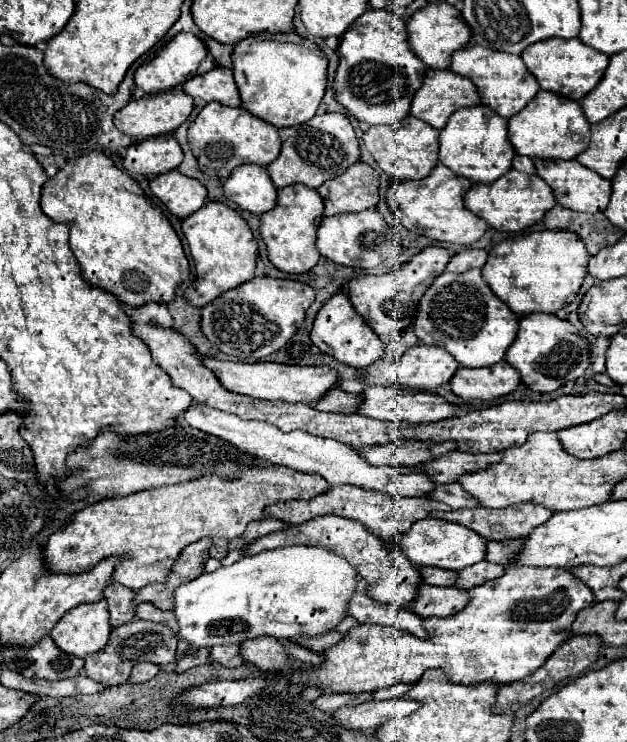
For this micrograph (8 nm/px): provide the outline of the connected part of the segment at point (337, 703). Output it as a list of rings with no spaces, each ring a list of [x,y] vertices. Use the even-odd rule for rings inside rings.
[[[323,694],[313,702],[313,706],[317,710],[321,710],[321,712],[331,712],[331,710],[337,710],[337,708],[341,708],[345,704],[351,704],[353,698],[355,698],[353,694],[337,694],[337,696],[325,696]]]

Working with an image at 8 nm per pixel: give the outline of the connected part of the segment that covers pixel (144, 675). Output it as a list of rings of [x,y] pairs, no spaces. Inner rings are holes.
[[[143,662],[143,664],[137,664],[133,670],[131,670],[131,682],[147,682],[151,680],[153,676],[157,676],[159,672],[159,666],[157,664],[151,664],[151,662]]]

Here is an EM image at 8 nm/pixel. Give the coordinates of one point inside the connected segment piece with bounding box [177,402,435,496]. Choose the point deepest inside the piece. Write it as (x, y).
(336, 462)

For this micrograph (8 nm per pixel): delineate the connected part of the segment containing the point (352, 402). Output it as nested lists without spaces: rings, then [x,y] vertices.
[[[335,386],[335,388],[327,390],[311,406],[321,410],[321,412],[345,412],[345,414],[351,414],[351,412],[355,412],[357,402],[359,402],[359,398],[355,394],[347,394],[347,392],[343,392],[341,388]]]

